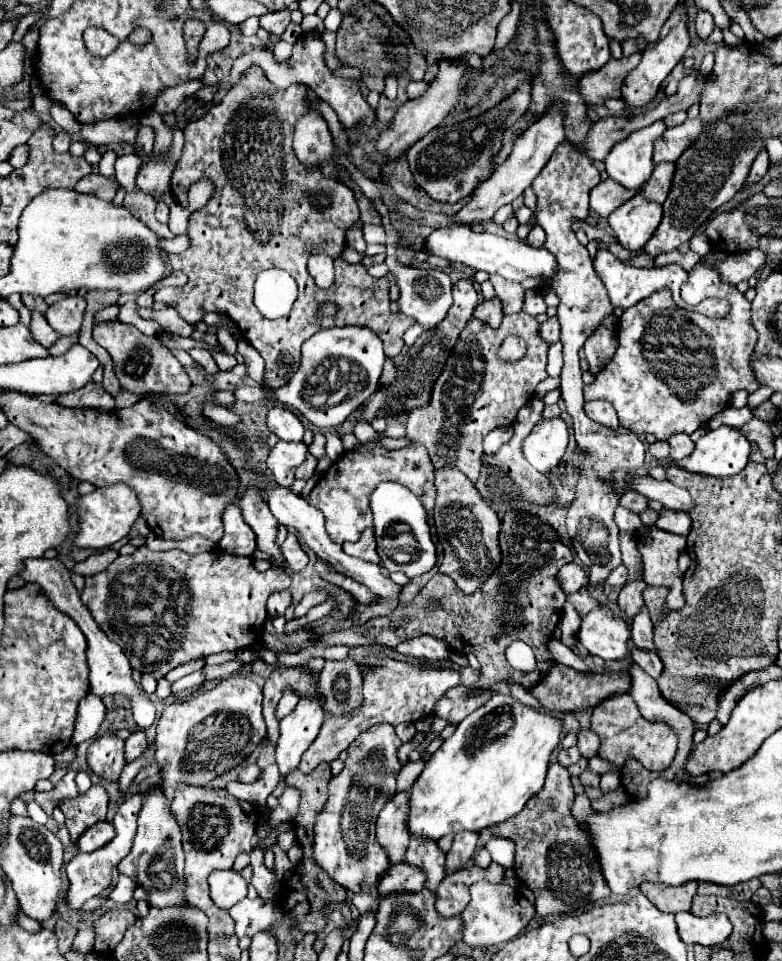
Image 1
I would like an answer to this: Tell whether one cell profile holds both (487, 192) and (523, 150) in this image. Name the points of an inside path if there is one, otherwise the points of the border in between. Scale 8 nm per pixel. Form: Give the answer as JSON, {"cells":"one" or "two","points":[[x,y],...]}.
{"cells":"one","points":[[505,171]]}

